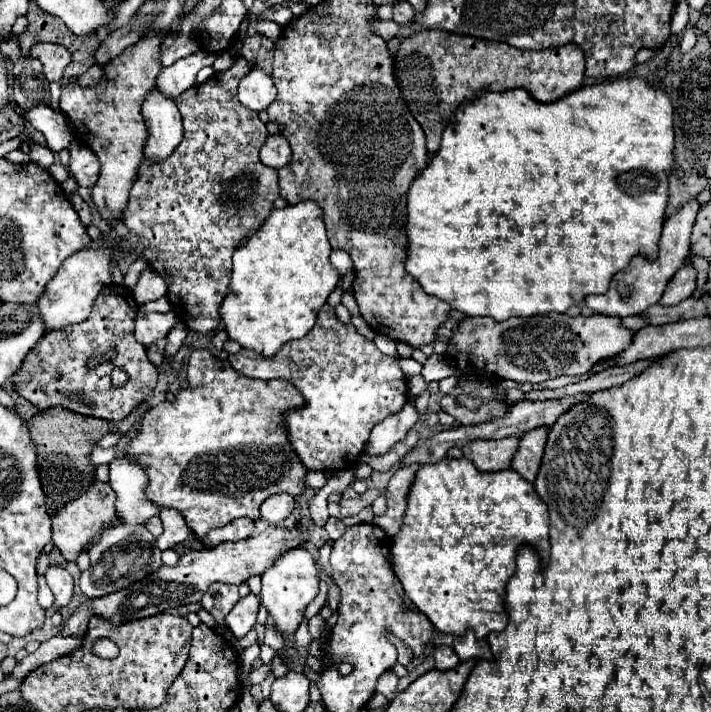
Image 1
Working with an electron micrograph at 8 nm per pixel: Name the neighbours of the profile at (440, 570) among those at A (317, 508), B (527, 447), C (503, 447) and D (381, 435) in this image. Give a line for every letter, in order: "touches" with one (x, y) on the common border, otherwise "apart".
A: apart
B: touches (521, 475)
C: touches (483, 471)
D: apart

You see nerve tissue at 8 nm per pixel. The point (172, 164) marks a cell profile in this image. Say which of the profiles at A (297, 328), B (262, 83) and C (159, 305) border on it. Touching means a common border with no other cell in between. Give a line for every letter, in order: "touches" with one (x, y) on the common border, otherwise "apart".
A: touches (231, 265)
B: touches (238, 98)
C: touches (169, 304)

